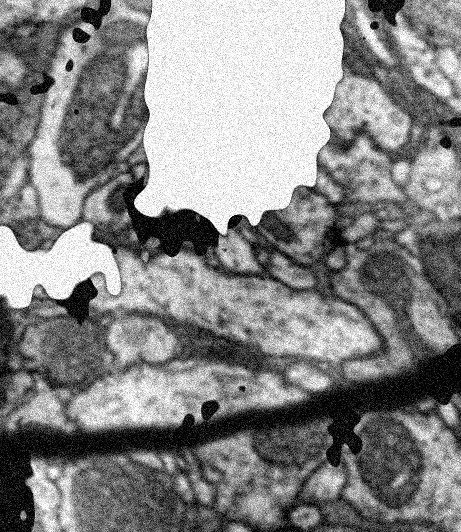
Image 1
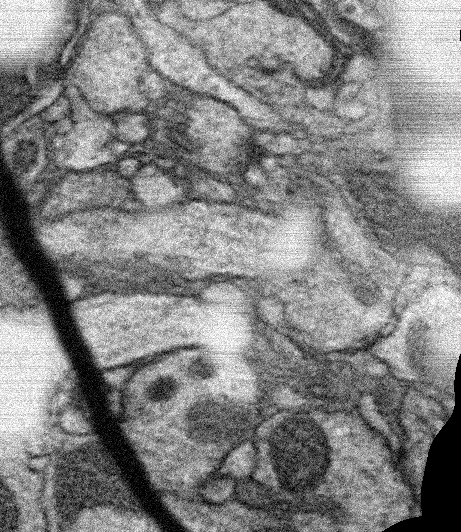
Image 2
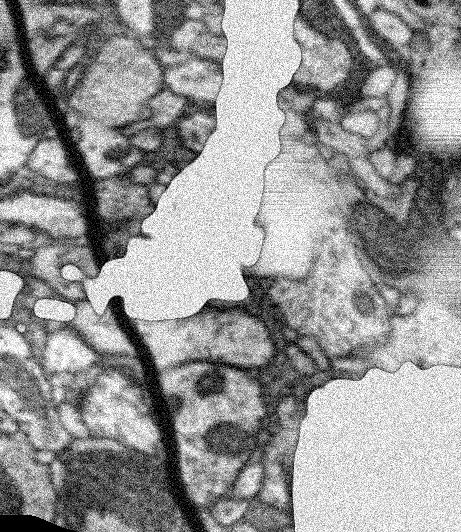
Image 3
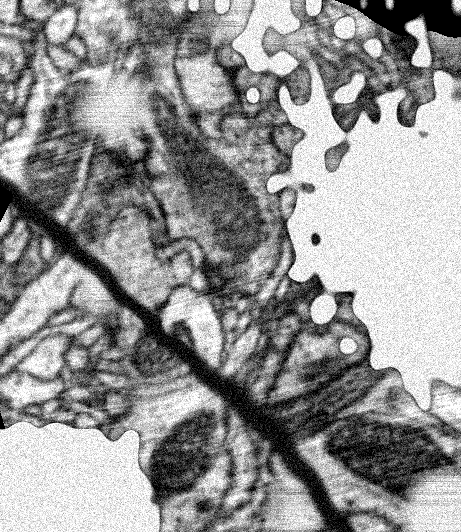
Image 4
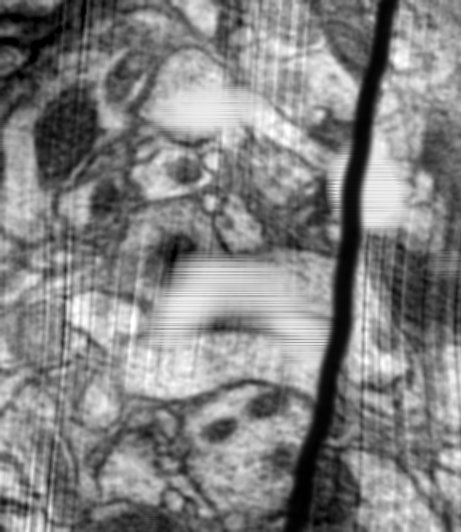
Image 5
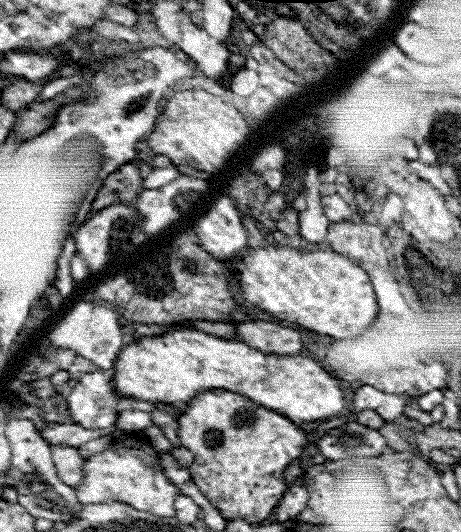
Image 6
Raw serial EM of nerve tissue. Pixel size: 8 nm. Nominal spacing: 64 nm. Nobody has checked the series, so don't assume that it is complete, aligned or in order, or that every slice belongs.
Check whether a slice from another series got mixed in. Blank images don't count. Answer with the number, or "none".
4

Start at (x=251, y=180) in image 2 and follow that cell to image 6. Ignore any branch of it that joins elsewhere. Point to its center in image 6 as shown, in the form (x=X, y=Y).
(x=314, y=225)

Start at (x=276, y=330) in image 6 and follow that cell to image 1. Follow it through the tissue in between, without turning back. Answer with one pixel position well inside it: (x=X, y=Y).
(x=307, y=377)

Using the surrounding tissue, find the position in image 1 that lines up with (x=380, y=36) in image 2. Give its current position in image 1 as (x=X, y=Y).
(x=459, y=104)

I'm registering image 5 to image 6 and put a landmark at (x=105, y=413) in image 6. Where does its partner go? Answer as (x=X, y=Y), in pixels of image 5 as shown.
(x=117, y=410)

